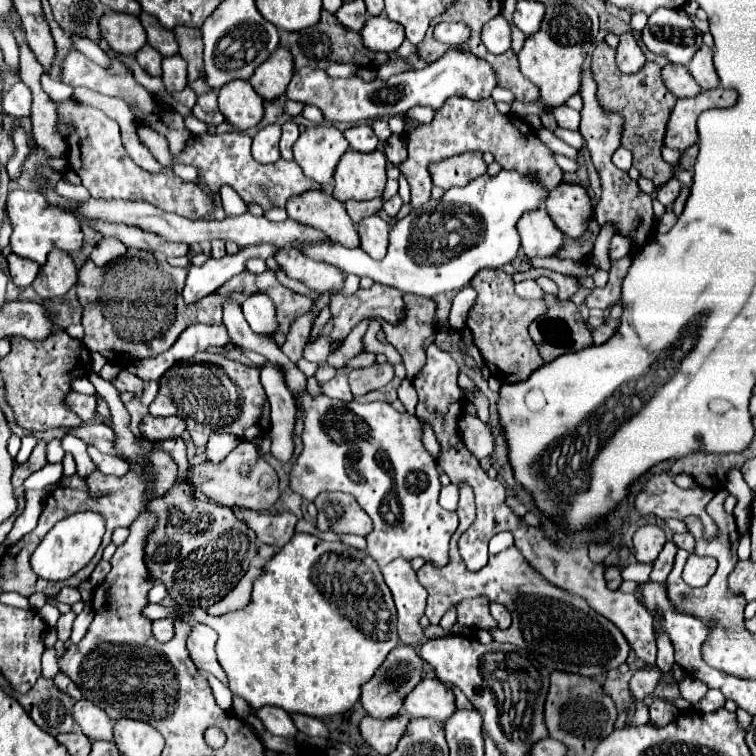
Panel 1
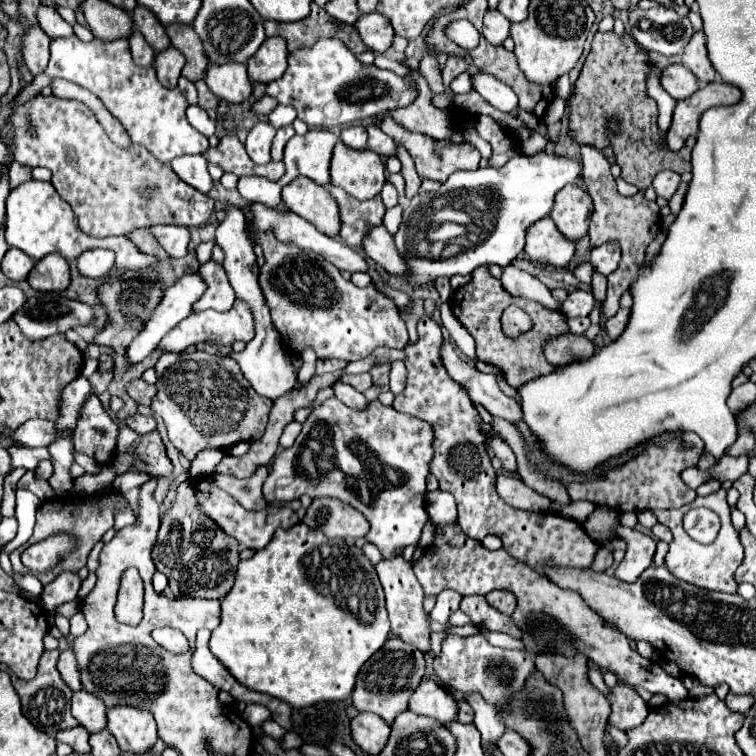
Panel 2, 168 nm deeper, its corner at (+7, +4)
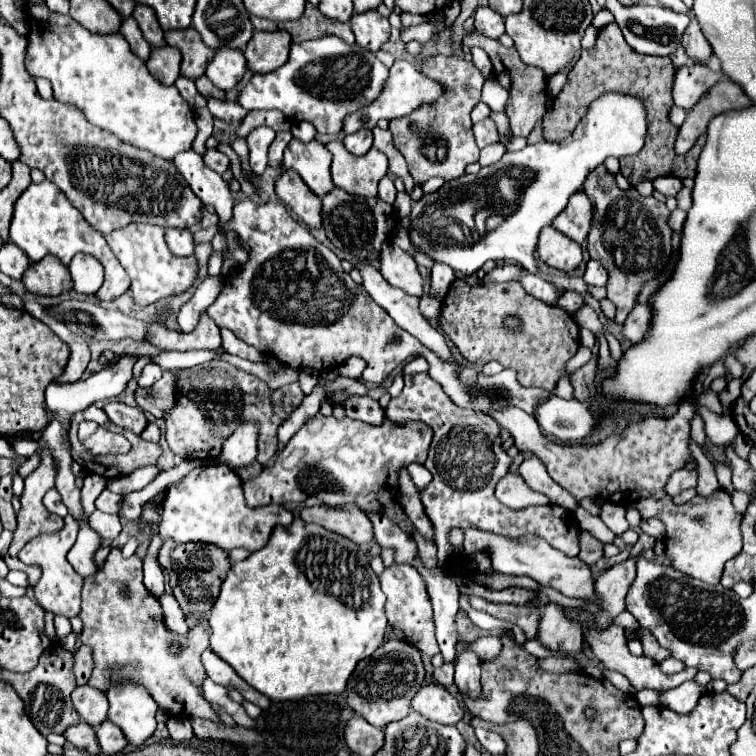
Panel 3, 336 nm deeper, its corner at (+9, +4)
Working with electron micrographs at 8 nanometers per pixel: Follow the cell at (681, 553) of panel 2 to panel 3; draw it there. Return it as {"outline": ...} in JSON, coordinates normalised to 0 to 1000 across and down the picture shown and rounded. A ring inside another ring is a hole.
{"outline":[[[946,648],[940,656],[919,656],[909,667],[890,667],[888,659],[848,659],[843,664],[843,675],[851,685],[872,683],[882,696],[880,706],[880,728],[890,741],[890,751],[925,765],[935,772],[948,772],[954,767],[954,757],[967,735],[975,735],[980,725],[980,688],[983,680],[972,675],[967,667],[967,656],[956,648]]]}

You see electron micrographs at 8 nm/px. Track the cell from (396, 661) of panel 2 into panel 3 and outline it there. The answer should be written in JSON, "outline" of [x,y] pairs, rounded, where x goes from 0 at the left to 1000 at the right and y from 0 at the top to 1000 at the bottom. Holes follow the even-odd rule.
{"outline":[[[512,847],[488,870],[478,873],[467,886],[459,902],[459,931],[472,944],[483,947],[488,958],[509,963],[515,955],[533,952],[544,942],[544,926],[560,907],[560,899],[562,884],[554,860],[528,847]]]}

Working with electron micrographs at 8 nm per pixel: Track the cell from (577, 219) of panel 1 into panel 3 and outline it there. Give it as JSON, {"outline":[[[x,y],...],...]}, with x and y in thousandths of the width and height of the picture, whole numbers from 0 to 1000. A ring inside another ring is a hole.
{"outline":[[[763,254],[761,259],[755,259],[750,275],[745,278],[745,286],[734,288],[731,302],[753,312],[755,317],[771,323],[779,310],[782,288],[784,288],[784,272],[779,262],[771,254]]]}

